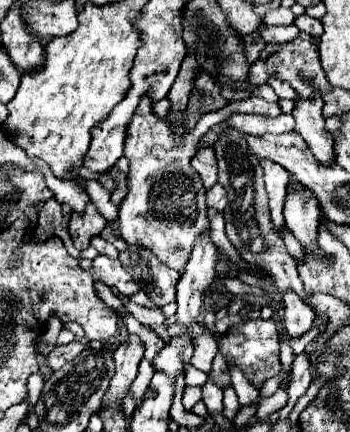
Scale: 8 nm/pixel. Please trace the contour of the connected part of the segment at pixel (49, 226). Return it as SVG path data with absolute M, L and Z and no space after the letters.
M53 197L53 203L44 204L40 211L36 225L38 228L34 228L32 239L35 243L39 243L53 235L57 235L63 241L69 255L77 259L83 269L91 271L92 261L81 258L80 250L76 249L71 241L71 237L65 226L69 220L70 214L65 215L62 212L62 205L58 204L57 200Z

